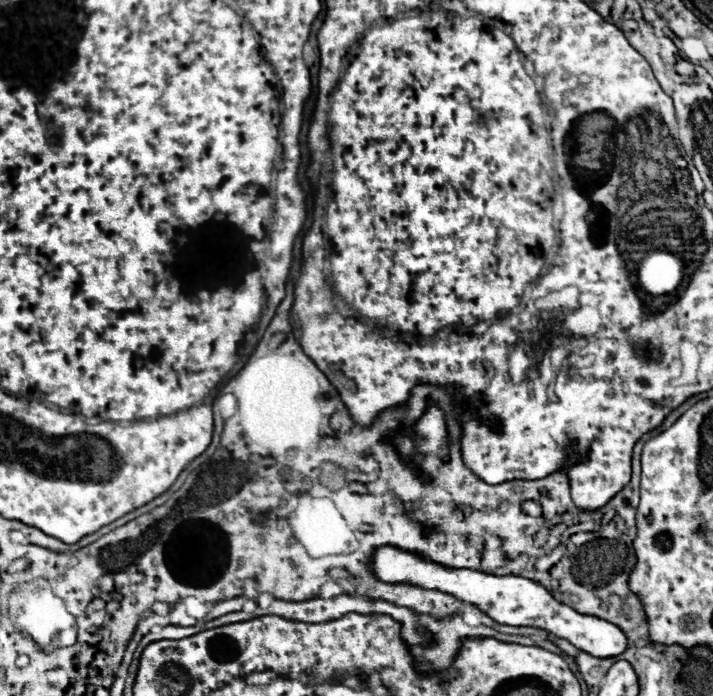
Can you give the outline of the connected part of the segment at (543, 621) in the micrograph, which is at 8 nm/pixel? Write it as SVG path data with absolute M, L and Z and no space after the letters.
M396 546L376 548L370 558L370 570L378 580L386 584L408 584L408 586L452 594L458 600L478 606L484 614L488 614L498 624L534 626L534 628L548 630L550 634L568 640L576 648L596 658L612 658L626 650L626 636L618 626L596 616L578 614L570 606L558 602L544 586L522 576L494 576L494 574L484 574L484 572L476 572L468 568L446 568L438 562L422 558L416 552L402 550Z

